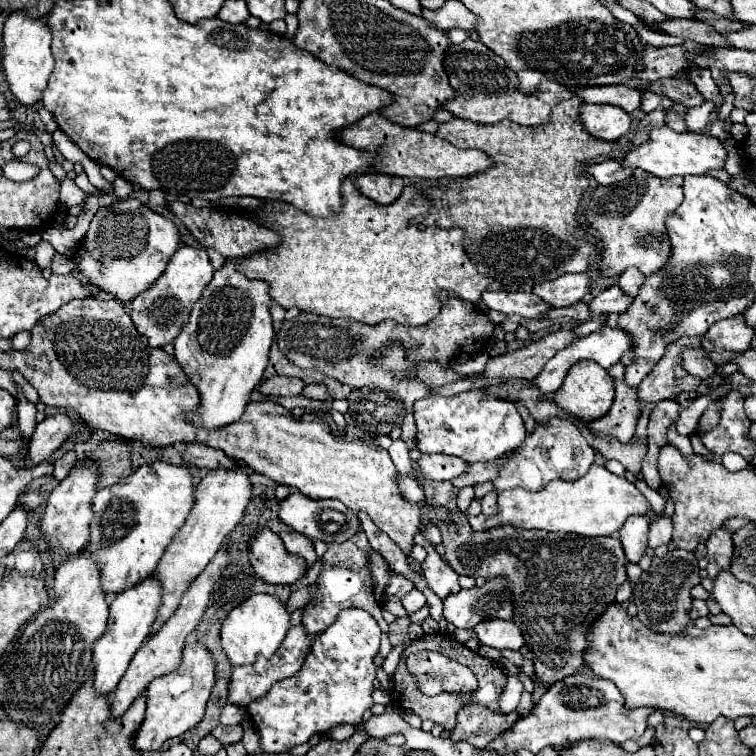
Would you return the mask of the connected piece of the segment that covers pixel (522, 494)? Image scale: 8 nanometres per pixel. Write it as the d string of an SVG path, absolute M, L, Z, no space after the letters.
M594 463L590 471L576 481L556 479L546 485L542 491L526 491L526 489L510 489L498 493L498 515L494 517L468 517L472 531L486 531L496 525L516 525L522 529L544 529L554 533L576 533L586 537L612 535L620 531L624 521L630 515L648 515L652 511L646 497L634 487L634 483L626 481L610 473L604 465Z

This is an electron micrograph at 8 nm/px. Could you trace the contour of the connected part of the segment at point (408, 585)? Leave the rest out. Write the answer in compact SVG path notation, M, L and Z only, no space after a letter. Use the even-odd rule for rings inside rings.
M392 575L392 581L390 581L390 587L386 589L388 595L396 595L396 597L404 597L406 593L410 593L414 589L414 583L402 575Z

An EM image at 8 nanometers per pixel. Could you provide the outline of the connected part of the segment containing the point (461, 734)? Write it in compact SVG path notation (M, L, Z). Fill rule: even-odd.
M470 701L464 707L460 707L458 723L452 729L450 739L466 741L466 743L482 749L486 745L486 741L494 739L494 735L498 733L498 727L502 727L502 731L506 731L506 727L510 727L510 723L514 723L514 719L518 719L518 717L520 717L518 711L504 715L504 713L490 711L478 703Z

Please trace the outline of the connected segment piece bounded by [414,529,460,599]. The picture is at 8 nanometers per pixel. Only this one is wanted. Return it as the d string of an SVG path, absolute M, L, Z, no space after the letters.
M420 529L414 536L415 543L421 544L428 551L428 557L426 561L422 563L422 569L424 569L424 577L426 577L426 583L428 587L440 597L440 599L446 599L448 595L452 593L458 593L460 591L460 585L458 585L458 573L448 565L444 563L444 559L436 553L434 545L427 543Z

